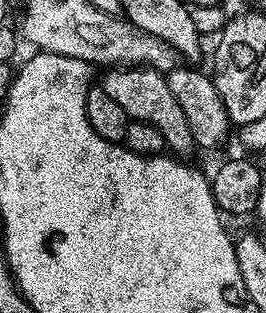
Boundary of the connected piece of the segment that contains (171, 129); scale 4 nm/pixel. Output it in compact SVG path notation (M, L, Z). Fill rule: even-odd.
M114 67L107 73L110 74L100 81L100 87L108 91L108 96L115 103L124 107L129 117L158 128L166 140L166 149L171 154L186 155L182 153L195 152L192 127L188 127L188 119L180 103L176 103L176 95L172 95L172 87L168 87L165 73L145 67Z

